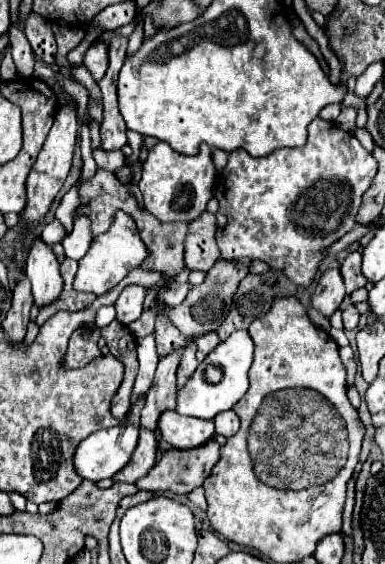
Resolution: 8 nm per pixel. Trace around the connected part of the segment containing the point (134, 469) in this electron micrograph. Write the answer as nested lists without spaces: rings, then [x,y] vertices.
[[[140,428],[140,440],[136,446],[136,454],[132,456],[132,462],[128,462],[128,466],[124,466],[124,470],[120,470],[120,474],[114,476],[114,482],[136,484],[144,474],[148,474],[148,470],[154,468],[156,448],[158,444],[156,444],[154,432]]]

